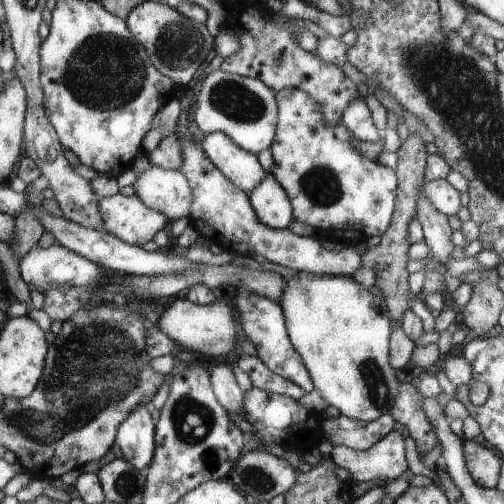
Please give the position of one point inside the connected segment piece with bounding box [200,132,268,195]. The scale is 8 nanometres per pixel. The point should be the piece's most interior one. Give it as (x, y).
(242, 167)

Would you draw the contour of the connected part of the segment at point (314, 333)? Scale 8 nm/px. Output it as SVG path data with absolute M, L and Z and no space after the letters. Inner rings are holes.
M297 271L298 277L284 278L286 280L286 288L284 288L284 296L282 296L283 312L286 314L287 331L292 332L292 344L296 344L296 348L300 348L300 356L304 356L304 364L308 364L308 372L312 372L312 380L316 380L315 390L320 392L322 398L328 402L330 406L338 408L341 415L354 418L354 420L362 420L362 422L372 422L372 420L379 419L380 416L387 415L396 402L396 396L399 395L400 382L396 378L396 371L391 365L391 332L394 330L390 313L386 301L382 296L376 295L372 292L372 288L366 288L364 284L354 280L353 277L348 276L326 276L326 274L302 274Z

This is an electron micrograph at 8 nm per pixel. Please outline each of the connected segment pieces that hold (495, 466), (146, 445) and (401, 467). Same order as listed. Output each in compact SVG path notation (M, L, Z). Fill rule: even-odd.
M466 439L463 443L464 462L472 480L482 488L496 488L503 459L486 445L482 445L479 439Z
M142 404L123 422L116 435L117 450L132 468L148 468L155 458L155 424L150 415L150 404Z
M390 431L368 450L336 446L332 457L337 465L349 469L351 481L394 480L409 471L404 440L398 431Z

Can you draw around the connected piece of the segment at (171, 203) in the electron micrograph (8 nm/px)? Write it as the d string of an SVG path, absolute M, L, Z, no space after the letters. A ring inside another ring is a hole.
M150 166L142 170L132 185L135 195L148 208L164 213L172 220L187 216L194 202L194 189L187 175L179 170Z

